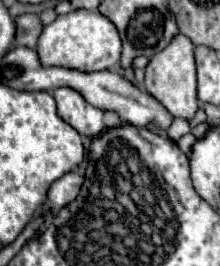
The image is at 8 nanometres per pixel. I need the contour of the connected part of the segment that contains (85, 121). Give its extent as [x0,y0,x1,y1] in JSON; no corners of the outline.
[54,88,106,138]

